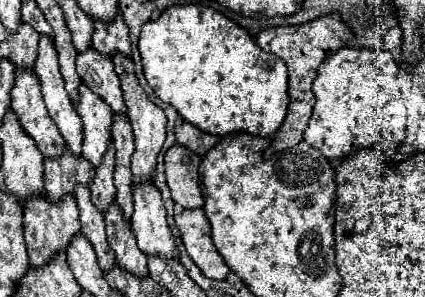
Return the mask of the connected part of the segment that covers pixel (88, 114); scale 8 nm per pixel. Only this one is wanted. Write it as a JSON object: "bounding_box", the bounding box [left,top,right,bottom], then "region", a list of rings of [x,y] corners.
{"bounding_box":[77,84,113,168],"region":[[[81,84],[79,94],[81,94],[81,102],[77,104],[77,112],[83,120],[83,132],[85,132],[83,156],[95,168],[103,160],[103,154],[105,154],[107,146],[111,146],[111,140],[113,140],[113,136],[111,136],[113,112],[87,86]]]}

